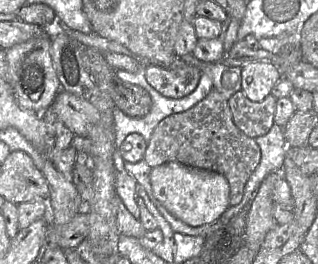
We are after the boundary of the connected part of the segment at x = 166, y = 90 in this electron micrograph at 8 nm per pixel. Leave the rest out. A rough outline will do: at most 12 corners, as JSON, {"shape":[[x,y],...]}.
{"shape":[[190,65],[145,67],[147,83],[167,98],[191,94],[203,75]]}

